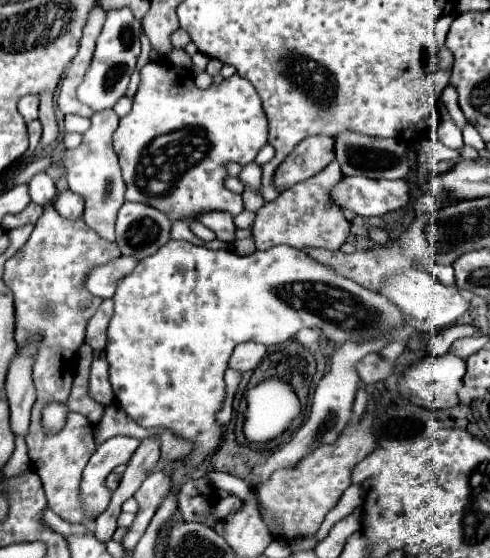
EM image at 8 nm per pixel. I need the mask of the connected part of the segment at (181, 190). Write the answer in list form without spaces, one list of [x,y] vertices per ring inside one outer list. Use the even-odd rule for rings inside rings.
[[[151,61],[141,69],[141,83],[137,95],[133,97],[133,109],[119,121],[119,127],[113,135],[113,147],[119,157],[123,179],[127,185],[125,199],[137,201],[155,207],[157,211],[165,213],[171,221],[177,219],[193,219],[197,215],[209,211],[225,211],[231,215],[239,215],[243,211],[241,195],[235,195],[225,189],[225,171],[221,165],[225,161],[235,161],[239,165],[255,161],[259,149],[267,145],[267,117],[263,107],[257,105],[257,93],[253,93],[253,85],[247,79],[233,75],[225,79],[221,85],[211,85],[207,91],[201,91],[193,83],[193,73],[183,67],[167,65]],[[157,179],[159,187],[151,189],[155,197],[149,197],[147,183]],[[161,183],[167,185],[163,193]]]

